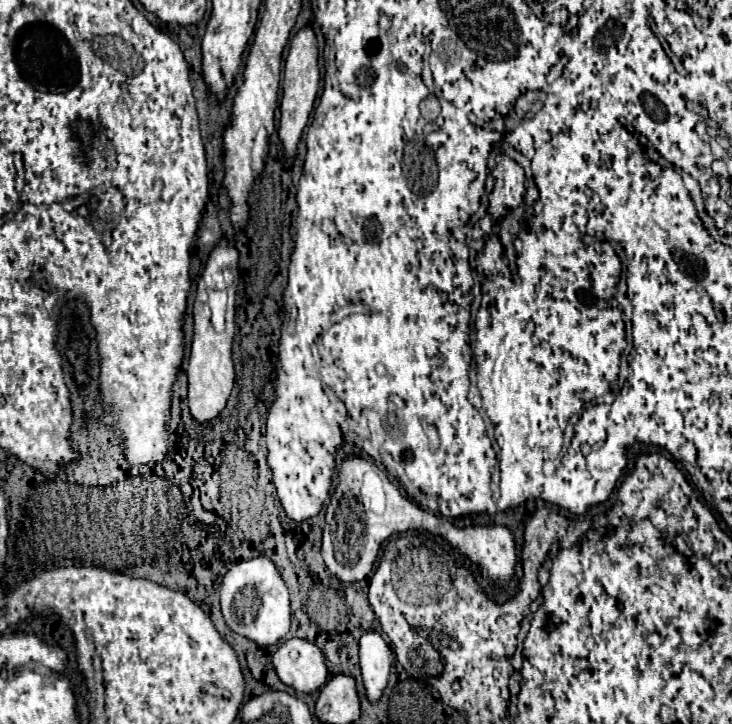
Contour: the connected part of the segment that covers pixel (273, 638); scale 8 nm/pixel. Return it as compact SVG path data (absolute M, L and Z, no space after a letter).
M254 558L232 566L222 580L220 606L226 626L258 646L278 644L290 630L288 588L274 562L268 558Z

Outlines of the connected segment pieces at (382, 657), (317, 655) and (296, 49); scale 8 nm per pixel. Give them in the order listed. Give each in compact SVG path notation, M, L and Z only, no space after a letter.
M368 632L360 638L360 672L364 694L370 702L378 702L388 686L392 666L392 650L378 632Z
M302 638L286 640L272 656L272 666L278 678L298 694L312 694L326 684L328 670L322 650Z
M312 26L300 28L292 42L290 42L290 52L286 56L284 64L284 80L282 80L282 102L280 102L280 130L278 136L284 146L286 158L294 158L298 150L298 142L302 136L302 130L306 128L308 116L314 108L314 100L318 94L318 84L320 84L320 68L318 68L318 40L312 30Z

